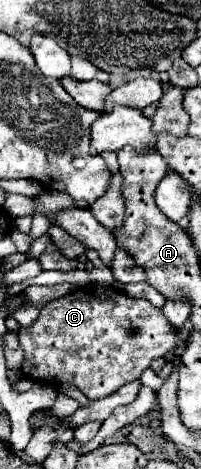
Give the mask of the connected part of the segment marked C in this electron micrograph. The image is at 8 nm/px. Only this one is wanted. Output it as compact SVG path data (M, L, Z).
M98 284L82 286L58 300L48 302L32 326L18 330L18 338L24 350L20 370L26 378L38 382L52 380L54 386L72 384L92 400L110 396L122 384L138 380L140 374L152 364L152 360L162 358L166 352L170 352L170 348L182 344L180 332L170 332L170 324L166 324L162 310L154 308L144 298L132 298L118 292L114 286Z

